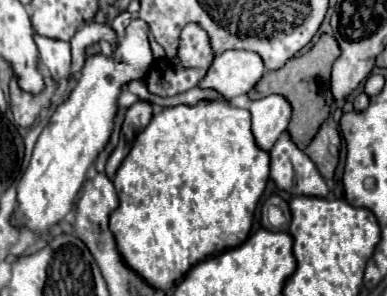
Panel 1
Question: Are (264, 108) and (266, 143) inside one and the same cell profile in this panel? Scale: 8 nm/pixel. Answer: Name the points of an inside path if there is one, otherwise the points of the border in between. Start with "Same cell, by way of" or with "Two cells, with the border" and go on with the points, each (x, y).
Same cell, by way of (264, 139)

